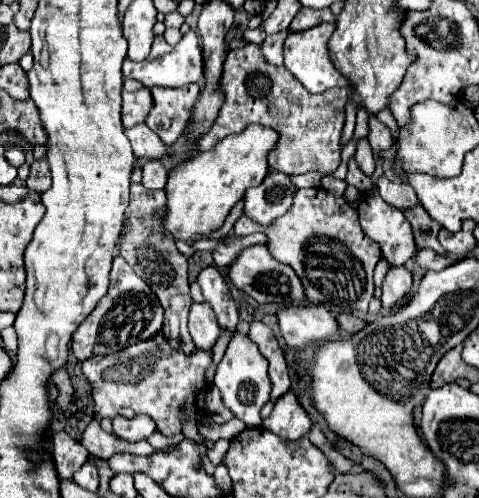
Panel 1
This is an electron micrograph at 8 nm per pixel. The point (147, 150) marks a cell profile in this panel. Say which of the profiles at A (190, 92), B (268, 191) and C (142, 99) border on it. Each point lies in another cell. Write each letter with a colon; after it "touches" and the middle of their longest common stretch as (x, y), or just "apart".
A: touches (156, 134)
B: apart
C: touches (134, 125)

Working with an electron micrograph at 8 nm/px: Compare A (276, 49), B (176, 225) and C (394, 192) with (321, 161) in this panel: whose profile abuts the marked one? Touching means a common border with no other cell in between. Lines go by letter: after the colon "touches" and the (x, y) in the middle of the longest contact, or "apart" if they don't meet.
A: touches (269, 61)
B: touches (244, 130)
C: apart

